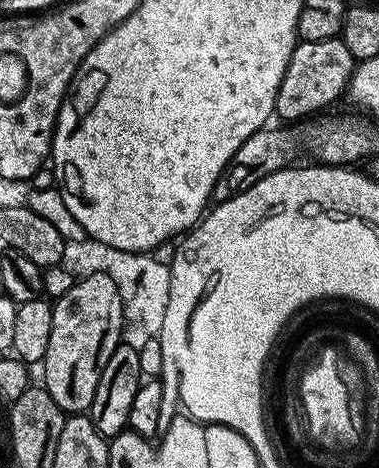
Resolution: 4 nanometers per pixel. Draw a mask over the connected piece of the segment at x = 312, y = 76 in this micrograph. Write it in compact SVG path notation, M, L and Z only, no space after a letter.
M340 37L314 42L298 41L285 69L285 79L277 93L276 117L281 117L282 123L296 124L328 111L332 107L329 105L344 90L346 93L350 89L354 69L355 60L351 52L347 52L347 44Z

